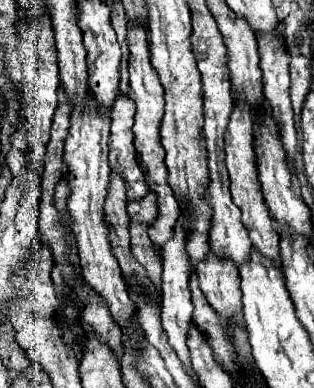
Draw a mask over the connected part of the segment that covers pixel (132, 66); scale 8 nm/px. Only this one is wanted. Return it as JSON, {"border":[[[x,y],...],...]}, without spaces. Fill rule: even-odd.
{"border":[[[129,29],[127,33],[127,41],[129,41],[129,77],[131,77],[131,99],[137,105],[137,113],[135,113],[135,125],[133,125],[133,133],[135,133],[135,149],[139,153],[139,161],[141,161],[141,169],[145,175],[145,181],[149,185],[151,191],[157,193],[159,197],[159,217],[151,223],[149,229],[149,237],[151,241],[163,249],[163,245],[167,243],[167,237],[171,237],[171,225],[175,225],[181,209],[179,203],[175,199],[175,193],[167,181],[167,167],[165,167],[165,149],[161,145],[161,135],[159,135],[159,125],[161,125],[161,117],[163,117],[163,87],[159,85],[159,77],[149,61],[149,45],[147,45],[147,33],[143,29]]]}

